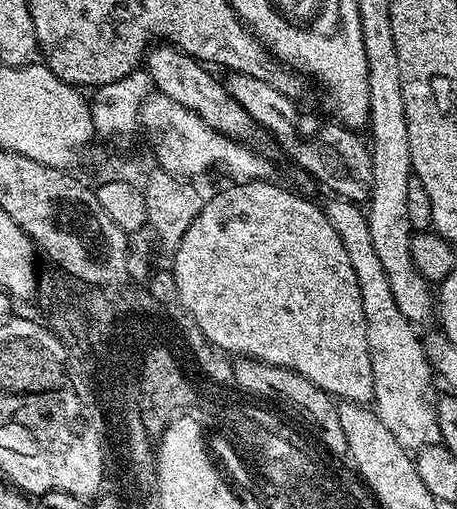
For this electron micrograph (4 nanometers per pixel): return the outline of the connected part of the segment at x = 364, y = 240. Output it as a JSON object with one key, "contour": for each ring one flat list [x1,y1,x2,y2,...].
{"contour":[[347,198,338,199,340,200,325,205,324,211,334,229,340,234,344,250,348,250,348,262,352,262,352,270,356,270,356,282,360,286,368,350,372,362,372,411,378,415,380,422,384,422,384,426,388,426,392,438,396,438,396,442,400,442,402,448,417,450,441,444,440,422,429,392,432,369,426,359,423,341,414,333,417,332,415,325,411,324,408,318,404,318,404,314,400,314,396,298,392,298,388,274,384,274,384,265,372,246,372,234,368,234,365,211]]}

